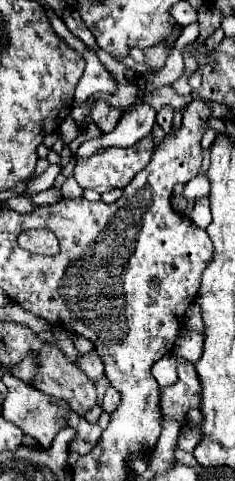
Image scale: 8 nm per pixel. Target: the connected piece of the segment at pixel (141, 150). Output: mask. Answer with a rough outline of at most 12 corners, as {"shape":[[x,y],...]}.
{"shape":[[150,136],[78,162],[74,178],[100,194],[126,188],[150,162]]}

